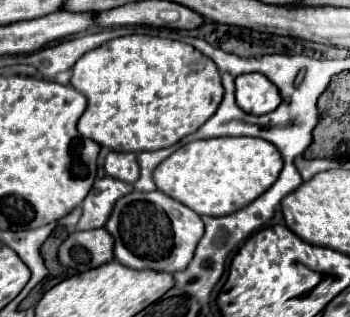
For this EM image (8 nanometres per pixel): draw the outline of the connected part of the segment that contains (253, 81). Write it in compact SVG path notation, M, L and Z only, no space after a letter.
M262 74L236 78L236 104L248 114L268 114L280 104L278 88Z

